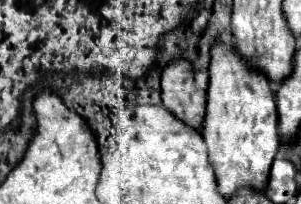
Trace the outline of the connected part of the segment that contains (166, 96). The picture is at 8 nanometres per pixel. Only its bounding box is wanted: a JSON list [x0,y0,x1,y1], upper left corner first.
[162,57,206,129]

